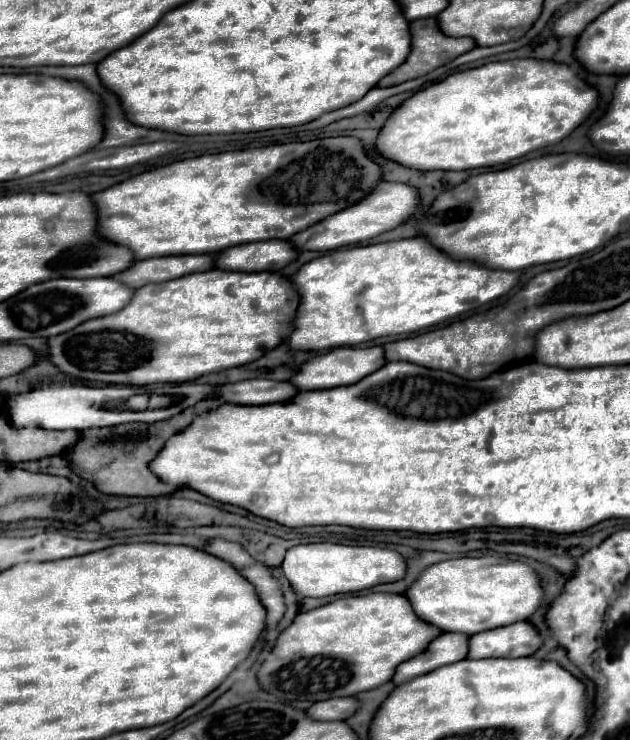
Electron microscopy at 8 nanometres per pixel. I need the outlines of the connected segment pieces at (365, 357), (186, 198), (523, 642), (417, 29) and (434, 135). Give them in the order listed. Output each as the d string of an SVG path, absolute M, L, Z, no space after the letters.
M379 346L373 348L333 348L331 352L325 352L321 356L313 356L307 362L303 362L293 378L289 380L295 384L297 390L321 390L321 388L335 388L359 382L373 370L379 370L383 366L383 350Z
M333 136L299 144L289 142L205 154L173 162L95 194L95 204L99 206L99 226L103 226L103 234L115 238L115 242L131 246L131 250L139 254L139 260L145 260L165 254L213 254L237 244L273 238L287 240L327 216L361 202L381 180L381 166L367 156L361 140L353 136Z
M515 622L511 626L501 626L471 636L469 658L521 658L535 654L541 644L541 634L533 624Z
M425 18L425 20L419 20L419 22L411 22L411 36L413 36L413 50L411 50L409 58L405 60L405 64L401 64L389 76L385 76L379 82L379 86L395 86L395 84L425 76L425 74L433 72L435 68L449 64L457 56L461 56L461 54L465 54L465 52L469 52L477 46L473 38L451 38L451 36L443 34L435 18Z
M539 58L489 62L479 68L451 74L405 100L383 126L377 150L403 166L419 170L471 170L499 166L523 158L533 150L559 144L577 130L597 110L597 106L599 90L577 78L569 64Z

